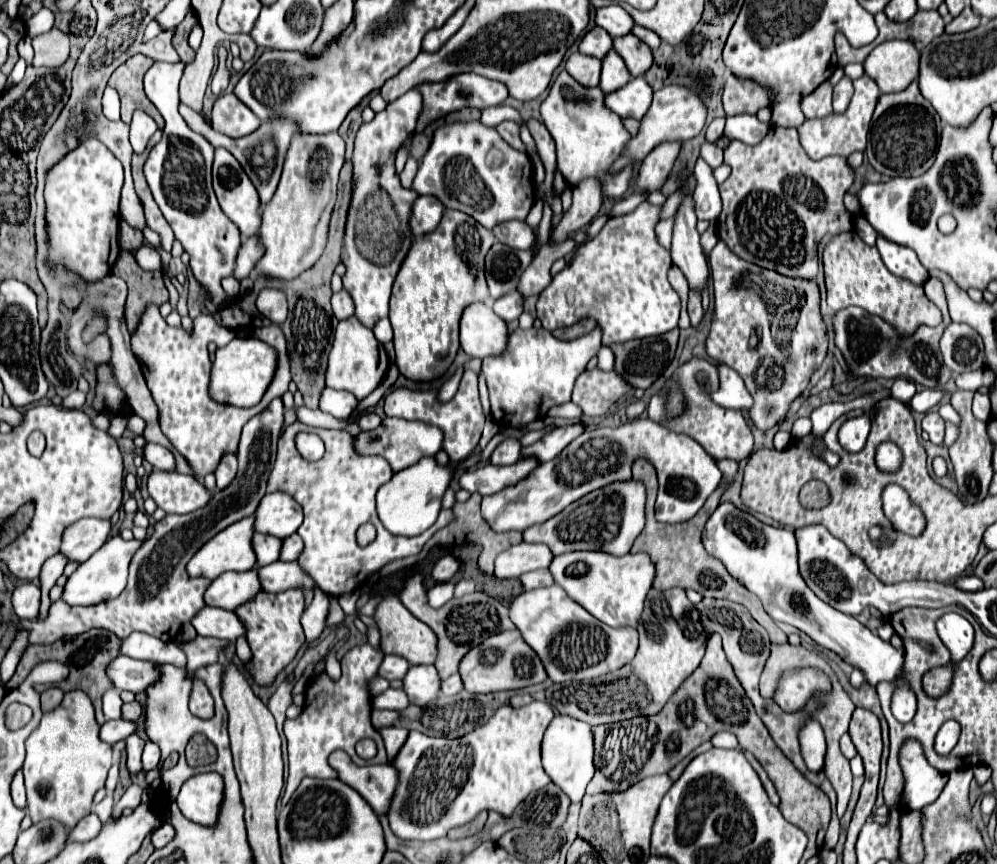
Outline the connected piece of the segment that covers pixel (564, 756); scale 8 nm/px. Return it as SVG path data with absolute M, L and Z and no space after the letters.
M558 713L548 725L542 739L542 765L548 777L552 779L552 783L558 785L570 797L572 803L582 801L586 785L594 775L592 757L594 757L594 743L592 743L590 725Z

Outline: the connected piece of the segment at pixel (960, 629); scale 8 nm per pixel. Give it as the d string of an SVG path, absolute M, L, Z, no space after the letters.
M946 613L936 621L936 631L940 641L950 651L952 661L960 661L972 649L974 629L972 625L958 613Z

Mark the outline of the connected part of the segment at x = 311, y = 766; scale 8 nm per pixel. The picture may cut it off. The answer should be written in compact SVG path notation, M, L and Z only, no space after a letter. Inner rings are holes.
M364 643L360 647L354 647L348 651L342 659L342 677L340 681L330 681L328 675L322 675L316 681L310 681L306 687L306 703L302 713L294 721L284 723L284 735L288 741L288 769L290 775L286 779L282 805L288 803L296 787L304 777L316 777L316 779L330 779L336 777L336 771L328 765L328 755L336 749L342 749L350 755L350 759L356 765L376 765L386 763L386 749L380 733L370 723L370 711L372 711L372 699L366 689L366 681L378 675L378 665L382 663L382 653L374 649L372 645ZM360 739L374 739L378 745L378 753L374 759L364 761L356 755L354 745Z

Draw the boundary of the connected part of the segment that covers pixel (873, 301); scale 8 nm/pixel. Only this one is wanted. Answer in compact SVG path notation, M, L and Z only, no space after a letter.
M852 231L834 235L822 251L824 283L826 283L826 301L828 307L838 311L848 305L858 305L870 315L878 315L884 321L892 321L894 327L908 327L908 335L914 333L920 325L936 327L942 323L940 309L928 301L924 289L912 281L902 281L894 277L880 259L876 247L868 247L864 241L856 239Z

